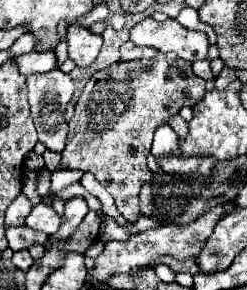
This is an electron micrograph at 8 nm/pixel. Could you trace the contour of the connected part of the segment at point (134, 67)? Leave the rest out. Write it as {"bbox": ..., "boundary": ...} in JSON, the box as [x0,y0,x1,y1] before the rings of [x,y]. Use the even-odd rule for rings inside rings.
{"bbox":[61,53,205,223],"boundary":[[[159,53],[151,61],[113,63],[111,67],[91,77],[91,81],[85,85],[79,97],[79,103],[75,105],[75,115],[69,121],[69,141],[61,153],[63,167],[91,171],[97,177],[97,181],[105,185],[105,189],[111,193],[119,213],[129,223],[135,223],[141,217],[139,191],[145,183],[153,181],[153,173],[147,169],[147,153],[151,151],[155,129],[159,125],[165,125],[169,117],[177,115],[181,107],[197,105],[197,101],[201,101],[203,95],[205,95],[205,81],[193,73],[191,63],[181,61],[179,57]]]}

